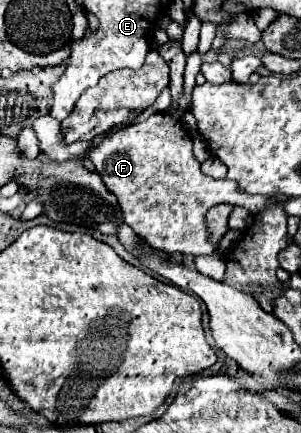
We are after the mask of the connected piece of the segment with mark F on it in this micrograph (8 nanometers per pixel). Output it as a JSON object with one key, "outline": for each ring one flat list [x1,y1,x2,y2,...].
{"outline":[[157,113,149,117,147,123,131,125,131,129,119,129,105,137,99,145,93,145,91,141,67,145,61,137,63,133,59,129,59,121,51,115,39,117,33,123,33,129,39,137,45,159,67,161,87,157,95,165,95,171,101,175,105,187,117,197,117,203,123,211,123,221,157,249,171,253,177,251,183,255,211,255,215,249,207,239,205,213,213,205,231,203,241,205,251,213,259,213,261,207,269,203,269,197,247,195,239,191,232,180,226,178,217,181,205,177,193,157,191,137,183,131,181,121,169,113]]}

